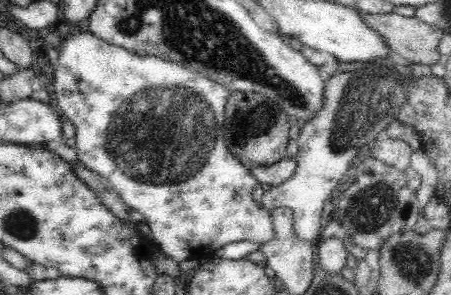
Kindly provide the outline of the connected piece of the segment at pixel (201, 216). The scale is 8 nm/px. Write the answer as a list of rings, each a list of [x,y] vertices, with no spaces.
[[[89,29],[72,31],[68,37],[62,39],[56,49],[58,50],[58,62],[54,66],[54,93],[58,107],[62,109],[63,115],[72,122],[76,129],[76,146],[74,148],[78,154],[78,161],[93,173],[102,175],[118,191],[118,195],[126,206],[142,214],[144,219],[142,227],[146,234],[154,236],[156,249],[161,250],[176,263],[180,263],[188,261],[188,259],[201,260],[214,255],[217,249],[224,247],[227,243],[234,243],[234,241],[247,239],[260,246],[260,243],[272,239],[274,230],[272,230],[269,211],[252,201],[252,189],[257,184],[257,180],[250,175],[248,167],[242,164],[235,155],[232,155],[224,139],[224,107],[226,97],[230,95],[230,90],[226,86],[212,83],[210,79],[184,69],[182,64],[164,60],[158,56],[133,54],[123,47],[113,46],[92,35]]]

